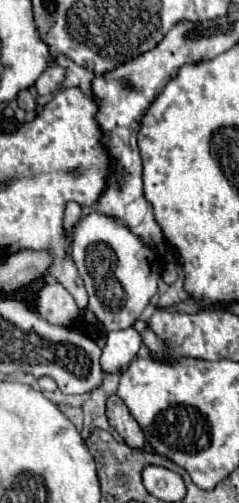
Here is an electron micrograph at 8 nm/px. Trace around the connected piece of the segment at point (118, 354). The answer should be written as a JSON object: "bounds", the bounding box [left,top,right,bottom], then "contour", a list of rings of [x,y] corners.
{"bounds":[101,327,141,375],"contour":[[[129,327],[121,331],[109,331],[105,347],[101,349],[101,369],[105,375],[123,373],[137,357],[141,347],[141,335]]]}

